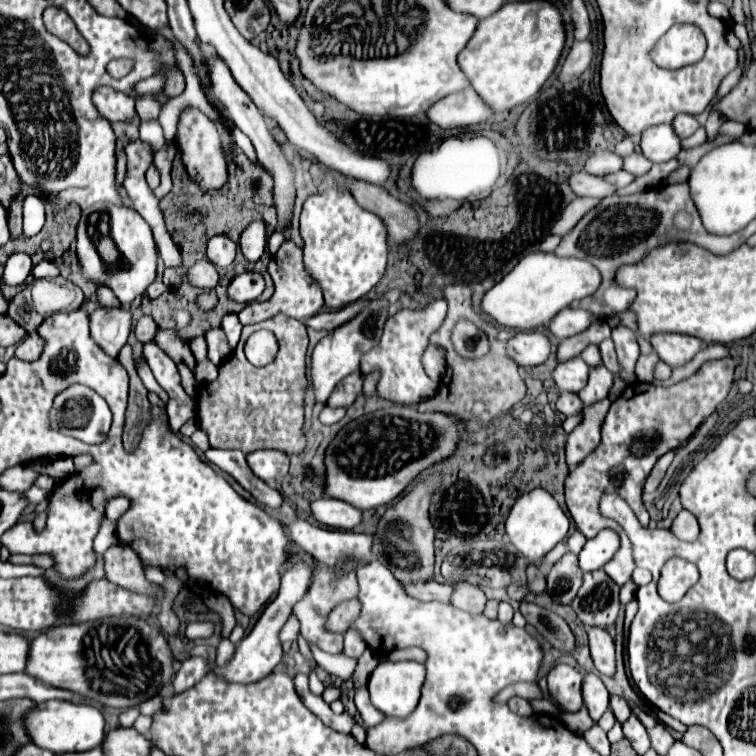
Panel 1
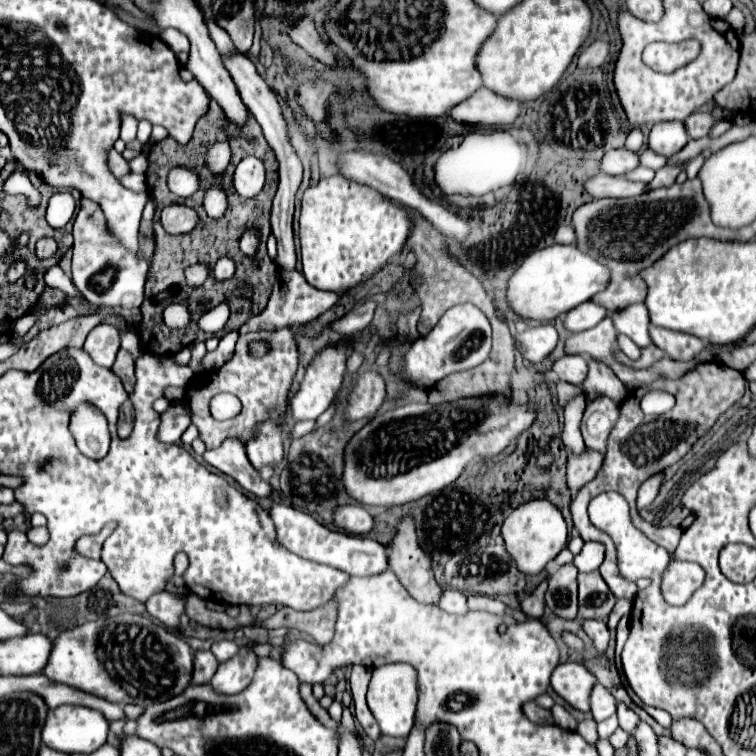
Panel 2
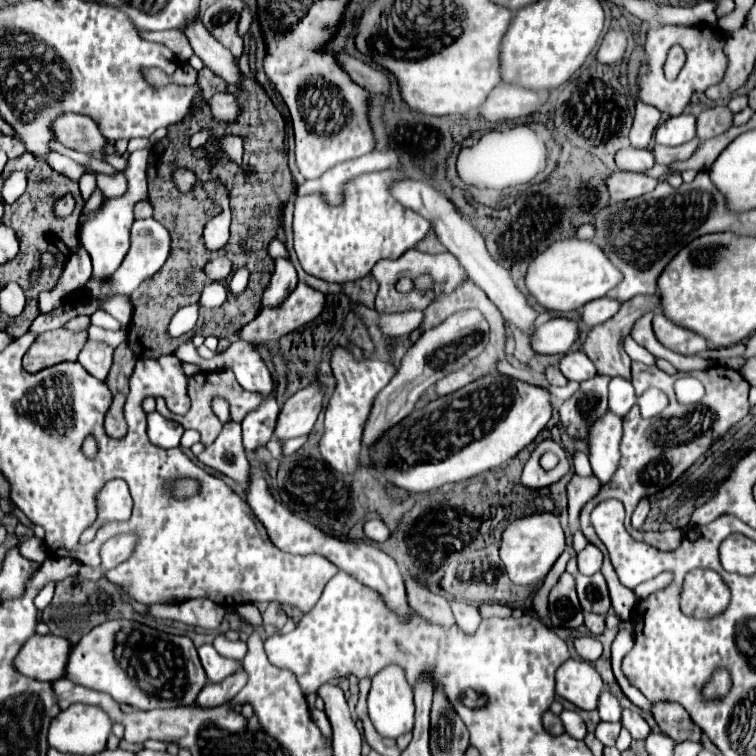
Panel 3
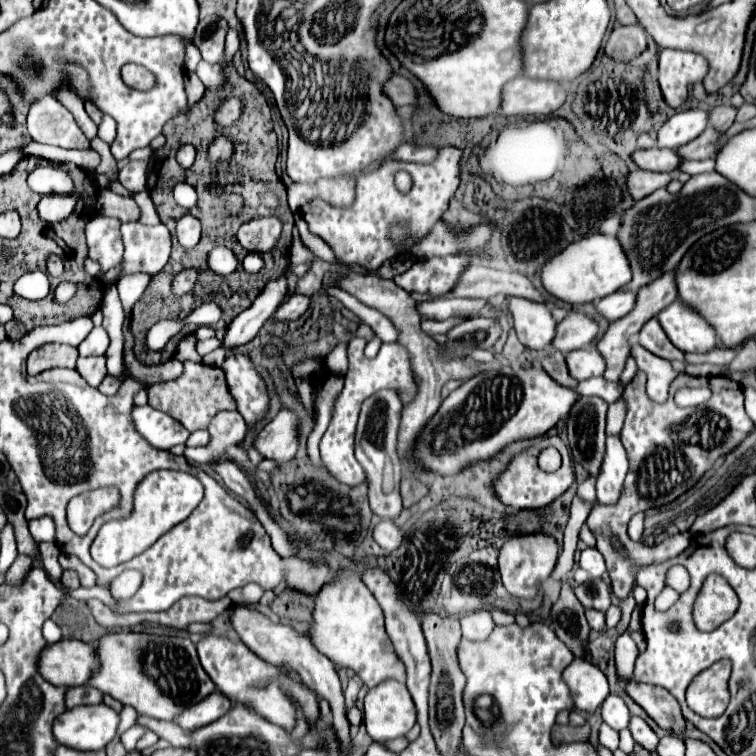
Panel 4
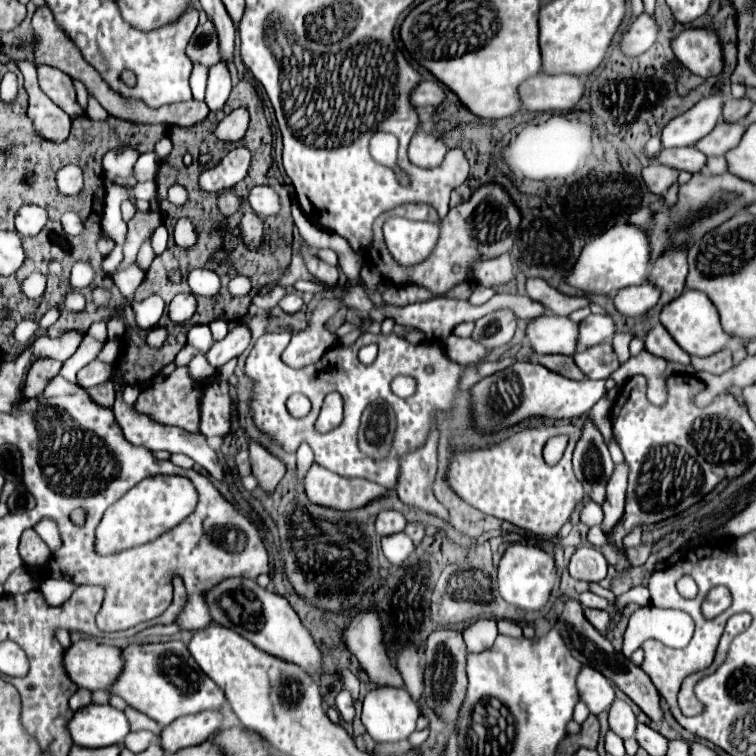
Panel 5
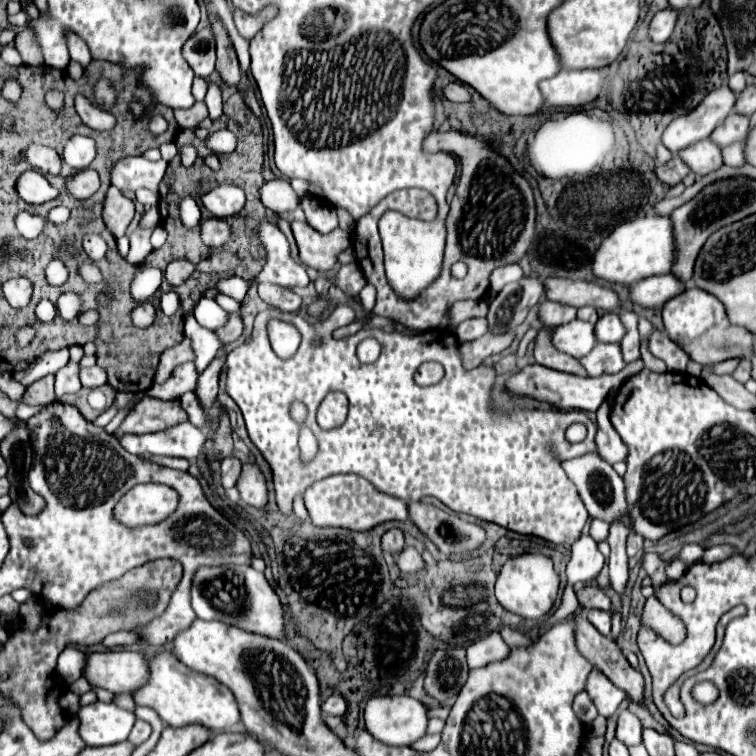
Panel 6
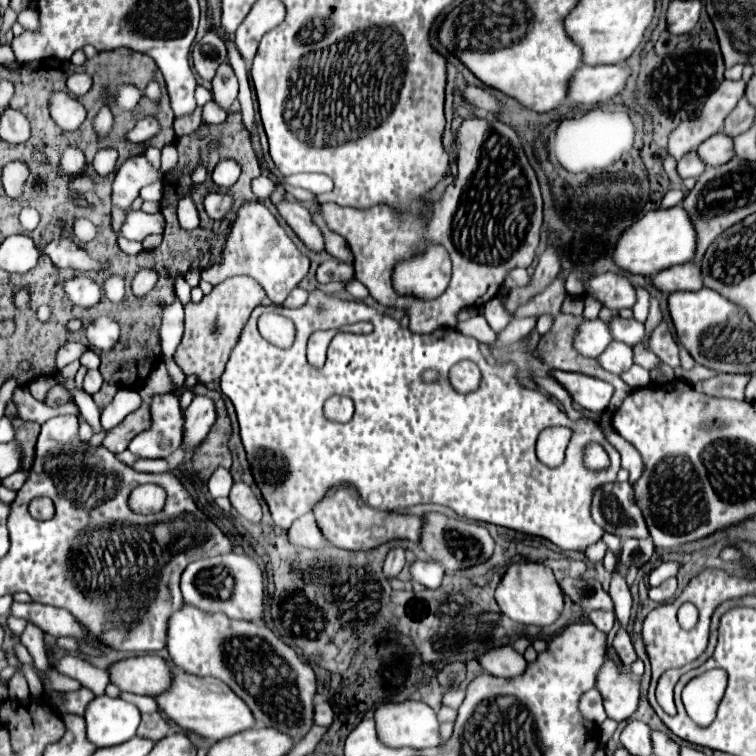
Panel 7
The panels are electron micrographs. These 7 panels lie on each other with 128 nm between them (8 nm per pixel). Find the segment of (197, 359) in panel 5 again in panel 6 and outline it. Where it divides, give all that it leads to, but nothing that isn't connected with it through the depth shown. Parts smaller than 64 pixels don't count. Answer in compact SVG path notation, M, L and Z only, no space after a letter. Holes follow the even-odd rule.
M186 362L174 368L172 376L164 384L156 384L150 394L156 398L180 398L188 390L196 390L198 370L194 362Z

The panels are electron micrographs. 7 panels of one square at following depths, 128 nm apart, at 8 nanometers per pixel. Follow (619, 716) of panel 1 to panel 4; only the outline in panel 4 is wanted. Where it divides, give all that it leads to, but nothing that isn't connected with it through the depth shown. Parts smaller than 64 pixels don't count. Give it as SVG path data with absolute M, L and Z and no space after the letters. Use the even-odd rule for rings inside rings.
M632 716L630 718L630 732L632 732L632 738L640 744L640 746L644 746L646 750L656 750L656 744L658 744L658 736L654 734L654 730L642 720L642 718L638 718L638 716Z

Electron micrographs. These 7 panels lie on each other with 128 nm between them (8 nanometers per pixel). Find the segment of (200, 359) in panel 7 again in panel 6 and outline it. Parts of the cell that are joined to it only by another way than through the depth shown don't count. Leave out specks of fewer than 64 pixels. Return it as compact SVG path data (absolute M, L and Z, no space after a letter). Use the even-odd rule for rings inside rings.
M230 314L230 322L224 328L216 330L216 334L220 336L220 340L222 340L224 346L232 344L236 338L240 338L242 332L244 332L244 324L242 324L242 320L236 320L234 314ZM184 338L178 346L174 348L168 348L162 358L160 358L160 366L156 370L156 376L154 376L154 382L156 384L162 384L168 380L168 376L172 374L172 370L178 366L178 364L184 364L188 360L194 360L194 354L190 350L190 340Z

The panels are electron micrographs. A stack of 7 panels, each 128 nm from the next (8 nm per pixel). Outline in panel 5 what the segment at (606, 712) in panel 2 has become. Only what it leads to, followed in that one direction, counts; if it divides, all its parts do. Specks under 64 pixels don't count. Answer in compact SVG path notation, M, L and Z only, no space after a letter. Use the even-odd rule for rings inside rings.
M614 700L608 710L608 724L610 730L616 732L620 738L630 738L636 732L636 716L624 700Z

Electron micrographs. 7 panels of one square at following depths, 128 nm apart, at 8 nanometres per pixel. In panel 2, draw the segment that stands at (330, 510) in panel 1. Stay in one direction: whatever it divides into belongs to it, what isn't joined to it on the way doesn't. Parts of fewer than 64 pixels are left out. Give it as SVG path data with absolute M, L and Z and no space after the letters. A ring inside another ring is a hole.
M346 504L346 506L336 506L334 512L332 512L332 518L334 518L334 524L350 534L366 534L372 530L374 526L374 520L372 516L368 514L366 508L354 504Z

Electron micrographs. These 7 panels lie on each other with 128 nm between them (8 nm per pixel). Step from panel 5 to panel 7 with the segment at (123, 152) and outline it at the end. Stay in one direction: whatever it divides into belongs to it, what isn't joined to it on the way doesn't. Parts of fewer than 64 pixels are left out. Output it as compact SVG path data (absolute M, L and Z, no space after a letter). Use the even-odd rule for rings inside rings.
M144 154L130 156L116 172L112 186L112 202L116 206L130 206L142 187L162 179L161 169L150 165Z

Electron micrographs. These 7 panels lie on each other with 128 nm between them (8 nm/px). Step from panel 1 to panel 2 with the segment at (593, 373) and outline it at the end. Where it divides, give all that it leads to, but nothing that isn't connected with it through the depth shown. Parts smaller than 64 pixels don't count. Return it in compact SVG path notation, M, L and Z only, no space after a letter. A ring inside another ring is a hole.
M596 396L594 400L586 400L586 410L582 418L582 436L586 446L606 452L606 438L612 430L612 424L618 416L618 404L606 396Z

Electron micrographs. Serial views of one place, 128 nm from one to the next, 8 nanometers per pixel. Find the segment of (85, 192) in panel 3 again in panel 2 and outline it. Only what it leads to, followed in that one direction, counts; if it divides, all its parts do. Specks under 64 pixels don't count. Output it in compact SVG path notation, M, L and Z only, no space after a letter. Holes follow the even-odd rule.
M82 200L80 212L74 220L74 256L72 256L72 280L76 288L82 292L82 296L98 306L108 304L108 306L120 306L124 310L140 308L148 270L150 266L144 260L144 256L140 252L128 252L122 246L122 242L108 230L102 208L90 200ZM110 266L114 266L118 272L112 286L106 288L100 284L98 276Z

